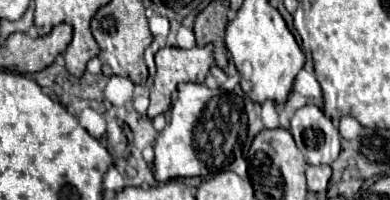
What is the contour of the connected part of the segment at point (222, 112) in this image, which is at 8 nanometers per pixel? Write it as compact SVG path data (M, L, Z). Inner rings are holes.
M182 83L172 93L170 123L156 137L154 145L154 177L156 181L168 181L176 177L208 177L220 171L234 171L246 177L246 159L242 157L242 145L246 141L246 113L244 99L240 95L208 89L198 83Z

